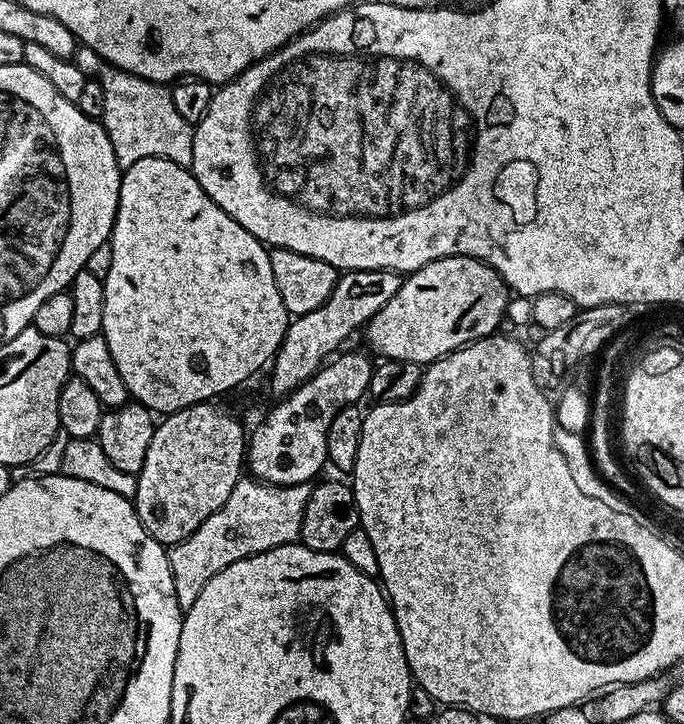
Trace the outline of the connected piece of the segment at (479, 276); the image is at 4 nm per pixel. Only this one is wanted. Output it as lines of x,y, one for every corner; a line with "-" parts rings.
469,256
435,260
411,273
401,283
398,294
374,314
366,326
367,347
386,360
427,366
473,340
493,335
499,329
496,327
505,323
509,299
508,285
484,261

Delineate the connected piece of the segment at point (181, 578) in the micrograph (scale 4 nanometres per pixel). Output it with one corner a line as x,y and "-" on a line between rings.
255,478
240,479
234,490
230,490
230,498
226,498
226,502
222,502
222,506
214,510
214,514
210,514
210,518
206,518
206,522
202,522
202,526
194,530
194,534
190,534
190,538
167,549
170,574
174,578
174,594
178,598
180,609
187,610
190,606
194,606
198,594
202,594
202,586
206,586
206,582
210,582
214,574
226,570
226,566
234,566
234,562
242,562
242,558
250,558
254,554
283,544
297,543
302,530
302,514
306,510
306,504
310,502
312,489
311,483
268,484
264,480

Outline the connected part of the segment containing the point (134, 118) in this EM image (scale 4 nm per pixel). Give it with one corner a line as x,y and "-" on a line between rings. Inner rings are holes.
84,45
77,47
73,60
85,75
97,78
104,90
104,110
100,121
107,130
107,136
114,148
115,160
122,170
148,157
166,157
176,165
191,167
195,129
178,113
177,107
174,106
172,93
163,83
132,75
124,68
109,64
108,61
101,59
96,51

